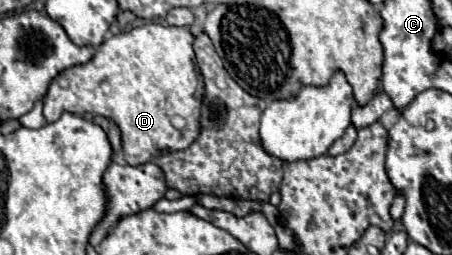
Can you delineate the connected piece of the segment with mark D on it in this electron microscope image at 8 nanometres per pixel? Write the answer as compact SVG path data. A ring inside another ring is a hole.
M145 24L133 28L123 34L115 34L111 40L105 40L95 56L81 66L67 68L59 76L53 78L47 90L47 104L43 98L43 114L45 120L51 124L55 122L61 112L71 114L95 114L113 120L121 130L123 140L123 154L127 164L139 166L145 162L153 162L163 152L185 150L199 134L199 110L203 100L203 76L199 66L195 64L193 40L189 28L175 28L175 26L161 26L161 24ZM171 118L181 118L185 126L175 126Z

